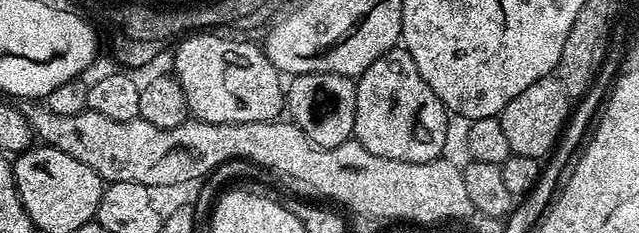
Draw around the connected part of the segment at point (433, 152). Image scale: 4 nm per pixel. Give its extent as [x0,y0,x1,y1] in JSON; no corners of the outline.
[354,46,447,162]

